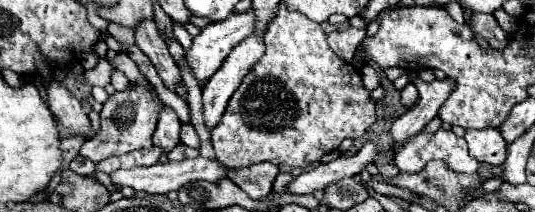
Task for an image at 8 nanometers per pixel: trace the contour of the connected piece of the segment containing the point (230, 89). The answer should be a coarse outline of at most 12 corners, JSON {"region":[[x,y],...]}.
{"region":[[254,35],[232,49],[202,87],[204,123],[220,123],[228,99],[262,55]]}

